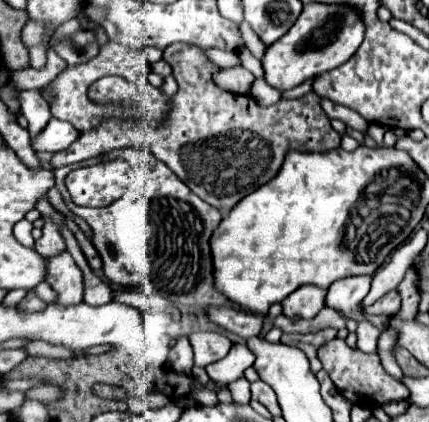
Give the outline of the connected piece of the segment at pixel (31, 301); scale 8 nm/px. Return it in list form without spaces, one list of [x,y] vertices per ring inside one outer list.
[[[27,294],[27,296],[19,302],[19,308],[25,310],[25,312],[41,312],[43,306],[47,306],[47,304],[41,302],[37,296],[31,296],[31,294]]]

